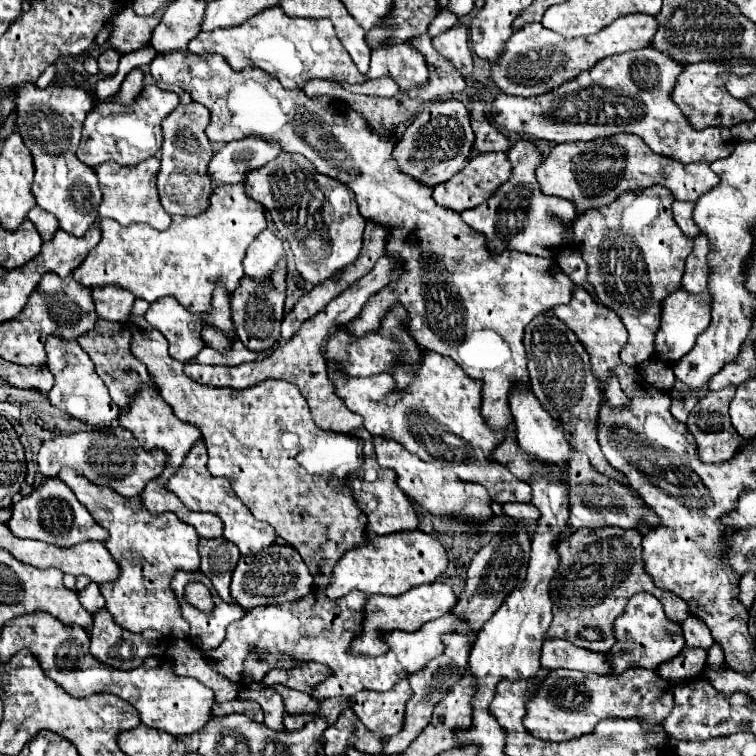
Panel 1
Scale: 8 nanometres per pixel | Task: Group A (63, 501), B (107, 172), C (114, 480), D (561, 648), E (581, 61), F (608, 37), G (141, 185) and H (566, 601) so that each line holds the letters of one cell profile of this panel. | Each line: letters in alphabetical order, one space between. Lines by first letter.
A
B G
C
D
E F
H

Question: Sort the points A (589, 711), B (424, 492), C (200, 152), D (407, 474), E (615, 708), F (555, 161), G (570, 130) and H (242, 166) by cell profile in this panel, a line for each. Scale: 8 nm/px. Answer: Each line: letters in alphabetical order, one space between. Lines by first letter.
A E
B D
C
F
G
H

